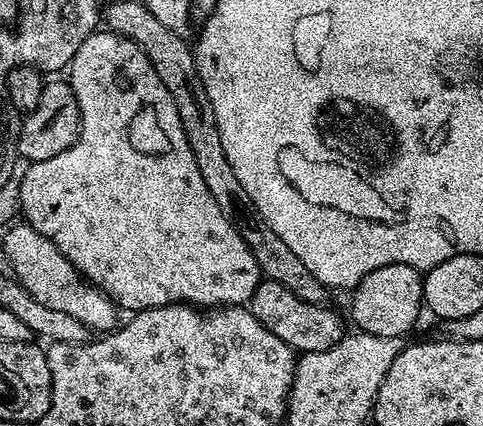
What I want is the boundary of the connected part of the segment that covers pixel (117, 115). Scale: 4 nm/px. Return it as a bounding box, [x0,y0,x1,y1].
[19,28,262,312]

